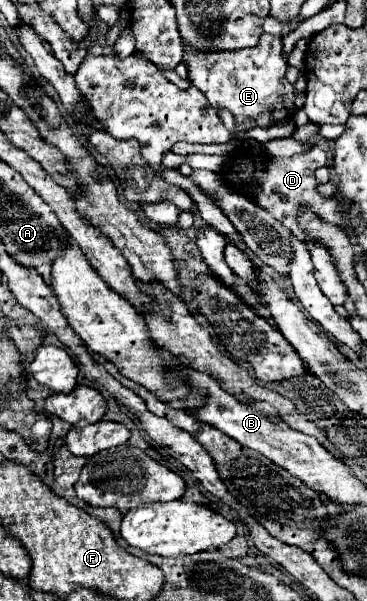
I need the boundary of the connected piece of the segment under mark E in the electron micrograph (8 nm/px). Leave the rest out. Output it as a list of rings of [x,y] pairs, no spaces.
[[[264,33],[256,47],[220,53],[190,53],[186,67],[192,85],[206,95],[214,109],[228,109],[238,125],[254,119],[258,127],[270,127],[290,119],[296,113],[296,95],[292,85],[286,81],[288,63],[282,51],[282,37]]]

